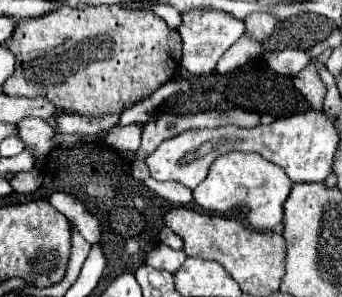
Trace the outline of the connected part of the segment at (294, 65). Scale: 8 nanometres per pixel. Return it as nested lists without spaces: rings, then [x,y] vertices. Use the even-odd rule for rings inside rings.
[[[285,49],[285,51],[265,53],[263,59],[267,61],[267,65],[273,71],[277,71],[281,75],[297,75],[311,61],[311,57],[301,49]]]

